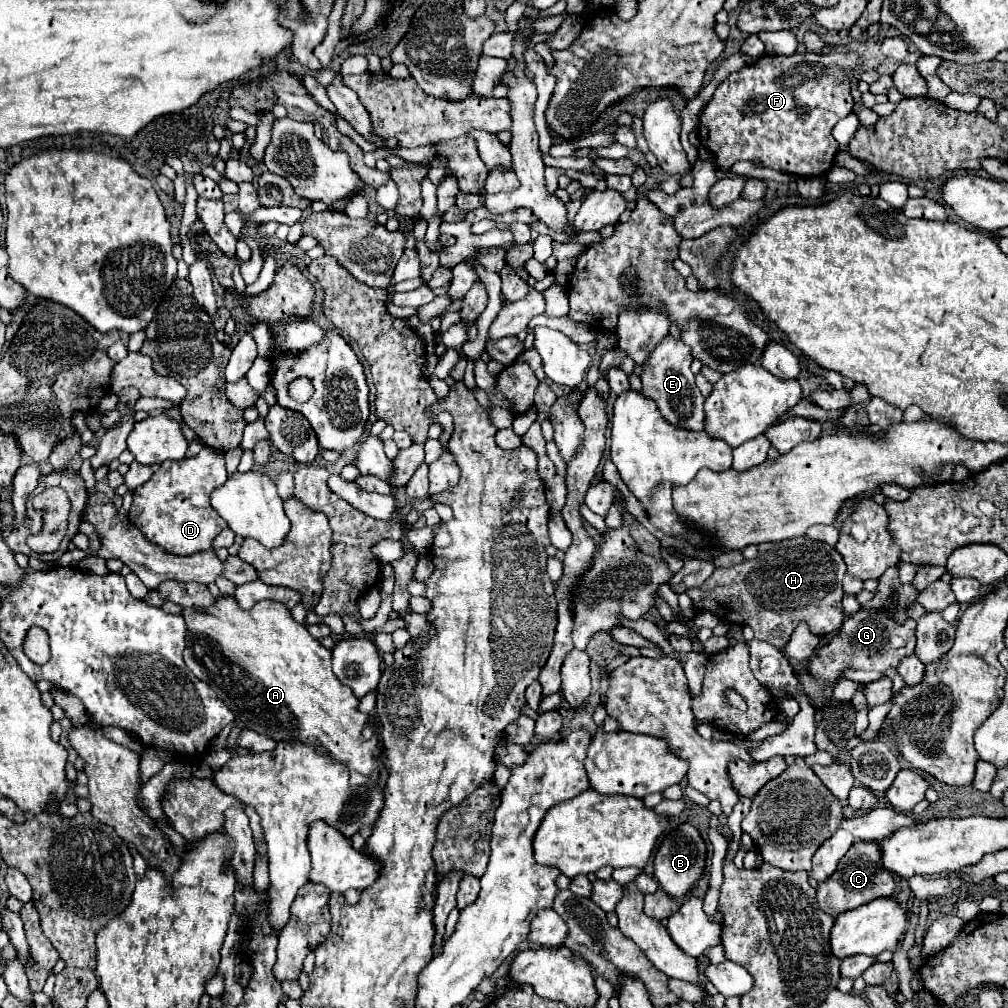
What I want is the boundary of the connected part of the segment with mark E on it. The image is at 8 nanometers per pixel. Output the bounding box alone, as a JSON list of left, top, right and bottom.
[642,336,704,430]

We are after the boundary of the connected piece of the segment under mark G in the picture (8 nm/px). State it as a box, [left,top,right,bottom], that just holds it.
[808,610,916,682]

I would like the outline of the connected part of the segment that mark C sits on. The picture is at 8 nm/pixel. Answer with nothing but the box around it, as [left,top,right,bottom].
[818,842,896,916]

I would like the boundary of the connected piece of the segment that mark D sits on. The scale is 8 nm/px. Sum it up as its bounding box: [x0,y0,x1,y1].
[128,446,228,556]

